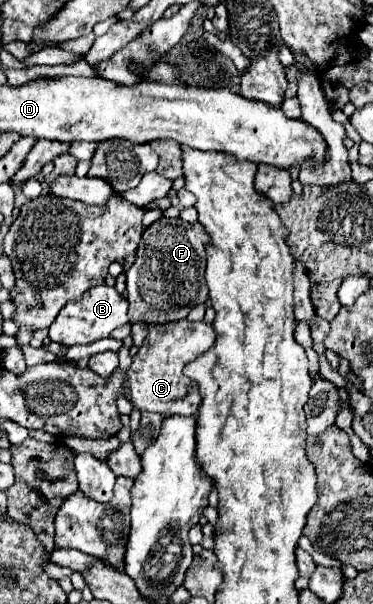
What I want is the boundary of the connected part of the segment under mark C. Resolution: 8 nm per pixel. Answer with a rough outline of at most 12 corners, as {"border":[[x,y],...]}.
{"border":[[149,326],[127,370],[139,410],[195,416],[183,366],[215,344],[213,326]]}

